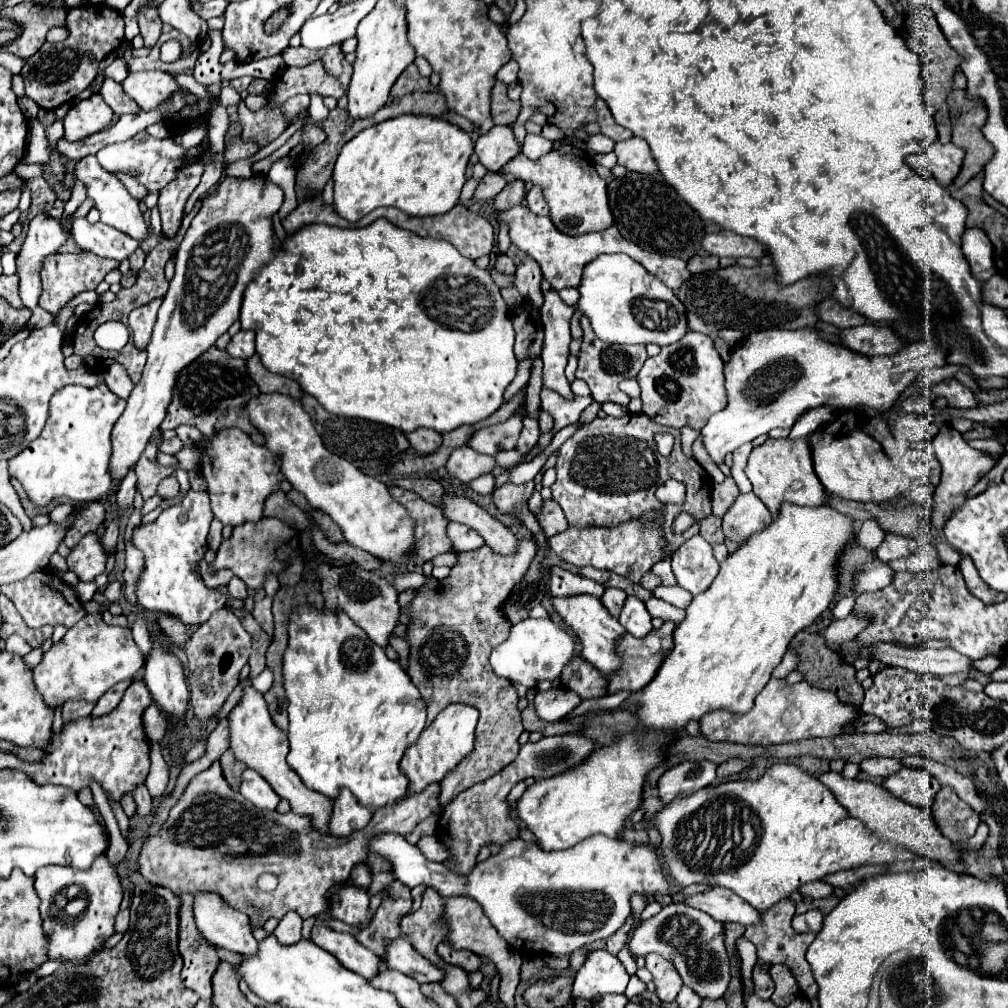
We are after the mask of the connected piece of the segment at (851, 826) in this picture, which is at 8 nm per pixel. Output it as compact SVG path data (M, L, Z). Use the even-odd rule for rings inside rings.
M774 764L766 770L764 778L758 778L756 782L726 782L720 786L708 786L702 792L688 796L688 800L674 800L664 806L652 824L662 834L660 854L664 856L674 882L680 886L726 886L756 910L770 908L782 898L788 898L806 882L822 880L828 874L862 864L888 864L896 854L890 844L884 844L858 818L852 818L816 776L810 776L792 764ZM742 828L750 828L752 832L752 844L746 850L742 848Z

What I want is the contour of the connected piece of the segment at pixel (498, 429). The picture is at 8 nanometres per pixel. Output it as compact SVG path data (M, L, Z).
M514 414L512 418L508 418L502 424L480 428L470 436L468 446L472 450L476 450L480 454L488 454L488 456L496 456L502 450L512 450L520 436L520 430L522 430L520 420L522 418L518 414Z

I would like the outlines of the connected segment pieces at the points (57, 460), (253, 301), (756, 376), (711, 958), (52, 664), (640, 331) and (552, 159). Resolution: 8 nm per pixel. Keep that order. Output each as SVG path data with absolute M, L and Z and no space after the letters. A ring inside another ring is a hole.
M104 382L86 388L86 386L64 386L58 392L54 392L50 400L50 416L46 420L46 426L42 434L32 442L32 448L26 448L20 452L16 458L12 458L10 472L14 478L18 478L30 496L30 500L36 506L48 506L56 498L66 498L74 502L84 502L84 500L96 500L96 498L106 498L110 488L112 488L112 478L108 476L108 464L110 464L110 454L112 454L112 444L110 444L110 432L124 412L126 402L118 398Z
M378 218L366 228L336 228L326 224L308 224L298 228L294 234L286 236L286 240L280 244L280 250L274 252L274 258L264 264L248 282L242 302L244 308L240 310L240 324L244 330L256 332L256 352L260 354L262 364L274 374L296 380L304 392L314 396L324 408L328 408L328 412L336 416L352 416L388 424L392 428L400 428L404 434L410 434L416 428L432 428L444 434L464 424L476 424L494 414L504 400L506 386L516 376L518 362L514 356L514 328L510 310L490 274L476 268L472 260L460 256L460 252L446 240L412 236L412 232L392 226L386 218Z
M816 328L752 332L736 344L724 368L728 408L712 414L702 428L702 444L718 464L742 444L772 428L790 428L804 412L818 406L854 408L864 404L888 410L920 372L944 364L946 352L932 340L910 344L894 356L864 356L824 340Z
M682 902L668 904L662 908L660 914L644 920L630 940L630 952L632 956L646 956L650 952L664 956L678 968L682 982L692 988L700 998L724 998L732 980L730 956L724 946L724 924L712 920L712 916L708 916L706 912L690 908Z
M96 612L84 616L84 620L74 624L60 642L54 642L54 646L44 654L42 662L34 668L34 682L50 706L84 698L88 702L96 702L114 684L134 676L142 664L144 654L138 650L132 630L106 624L102 614Z
M602 254L602 256L598 256L592 264L588 264L588 268L584 268L584 280L582 280L578 292L580 292L578 308L590 318L596 336L604 342L610 342L610 344L658 344L658 346L668 346L672 342L678 342L688 332L686 308L678 300L676 292L670 290L658 276L652 276L642 264L638 264L636 260L632 260L626 254ZM662 302L666 304L666 312L660 306ZM668 310L676 312L676 316L678 316L676 322L670 320ZM644 318L650 318L656 324L656 328L654 330L644 328L644 322L642 322Z
M552 150L536 162L524 154L518 154L502 168L502 172L520 178L526 184L530 182L542 186L544 198L550 206L550 220L562 234L580 236L586 232L600 232L614 224L614 216L608 206L606 180L598 176L594 162L586 162L576 156L560 156L556 150Z

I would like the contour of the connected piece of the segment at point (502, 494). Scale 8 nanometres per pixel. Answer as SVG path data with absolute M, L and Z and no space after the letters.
M508 482L504 488L494 490L492 496L494 496L494 504L498 506L498 510L502 514L508 514L512 508L520 508L522 502L526 502L532 492L534 492L534 482L528 482L522 486Z

